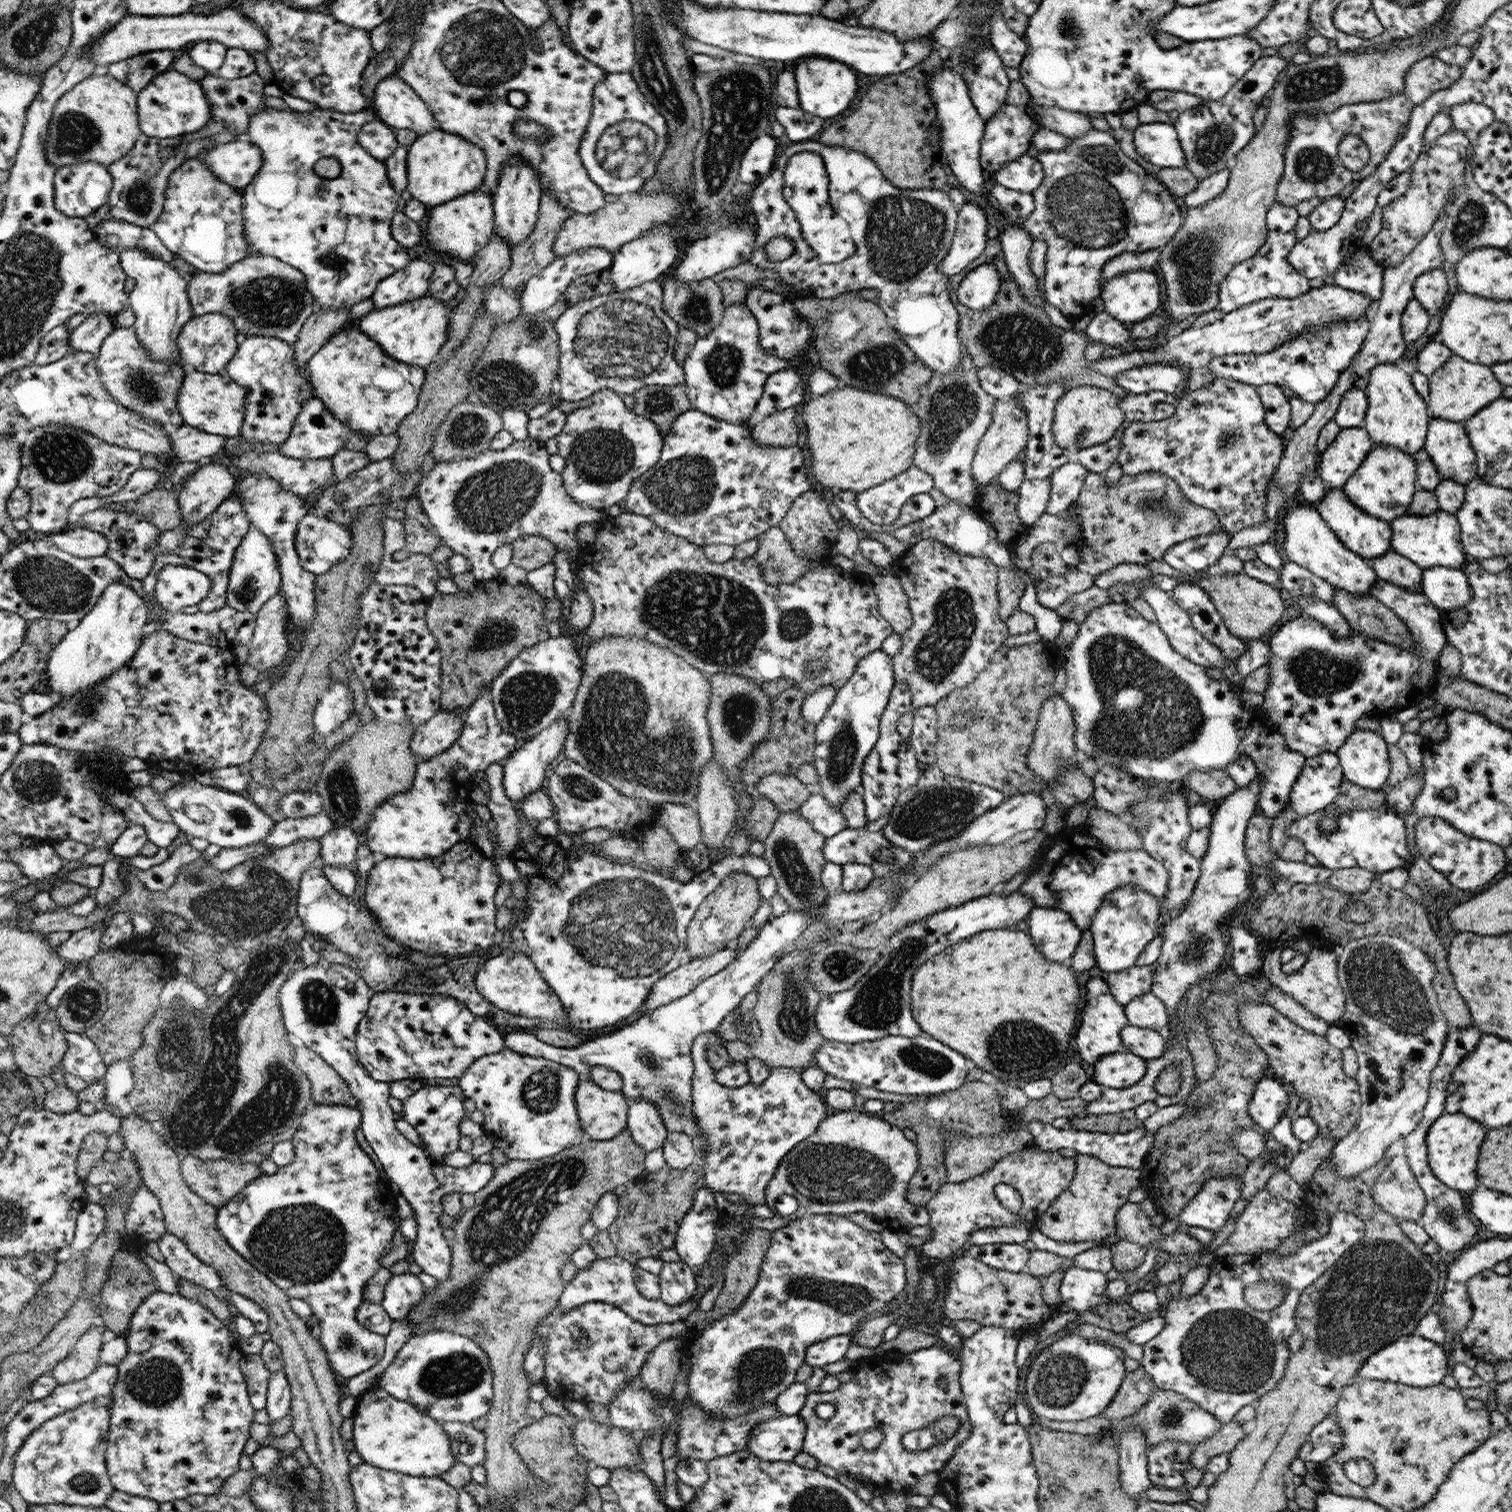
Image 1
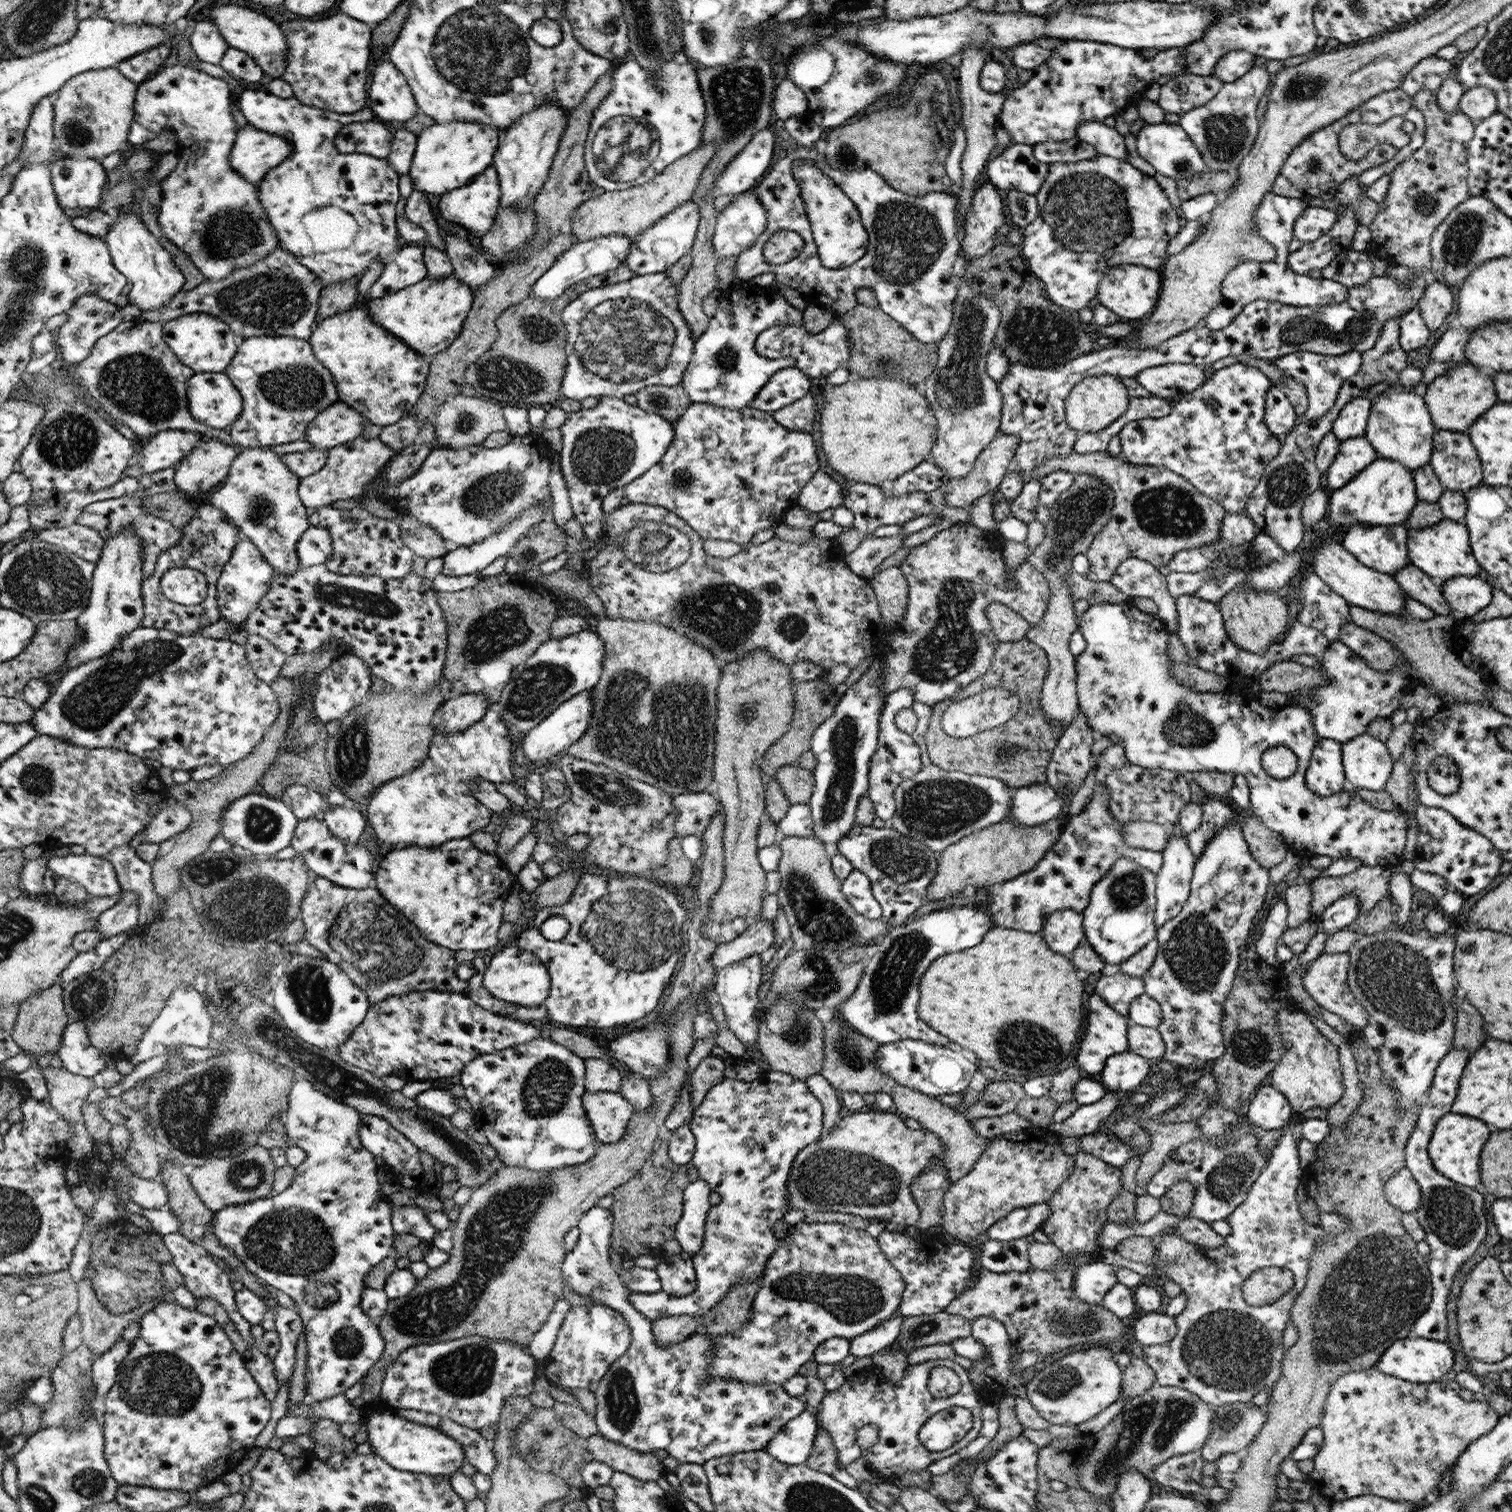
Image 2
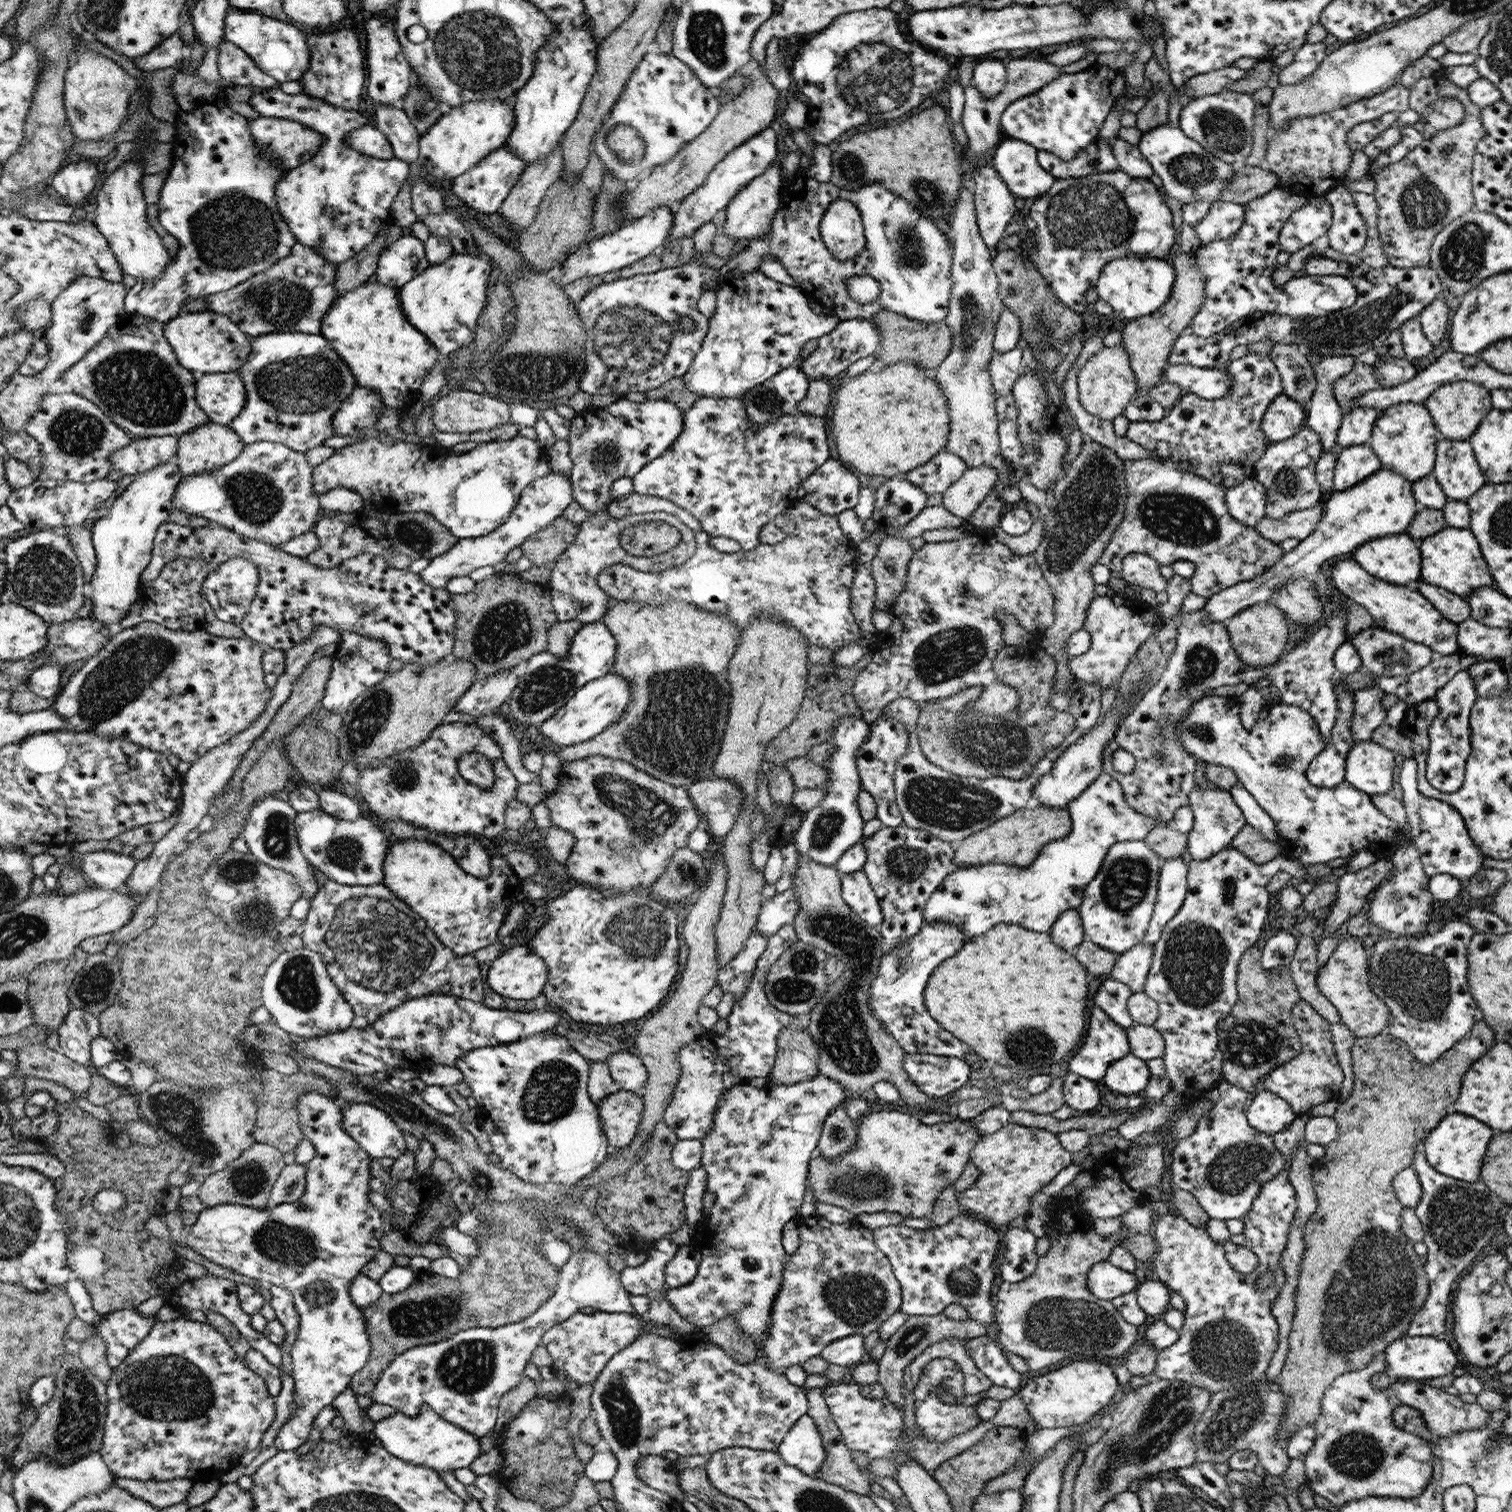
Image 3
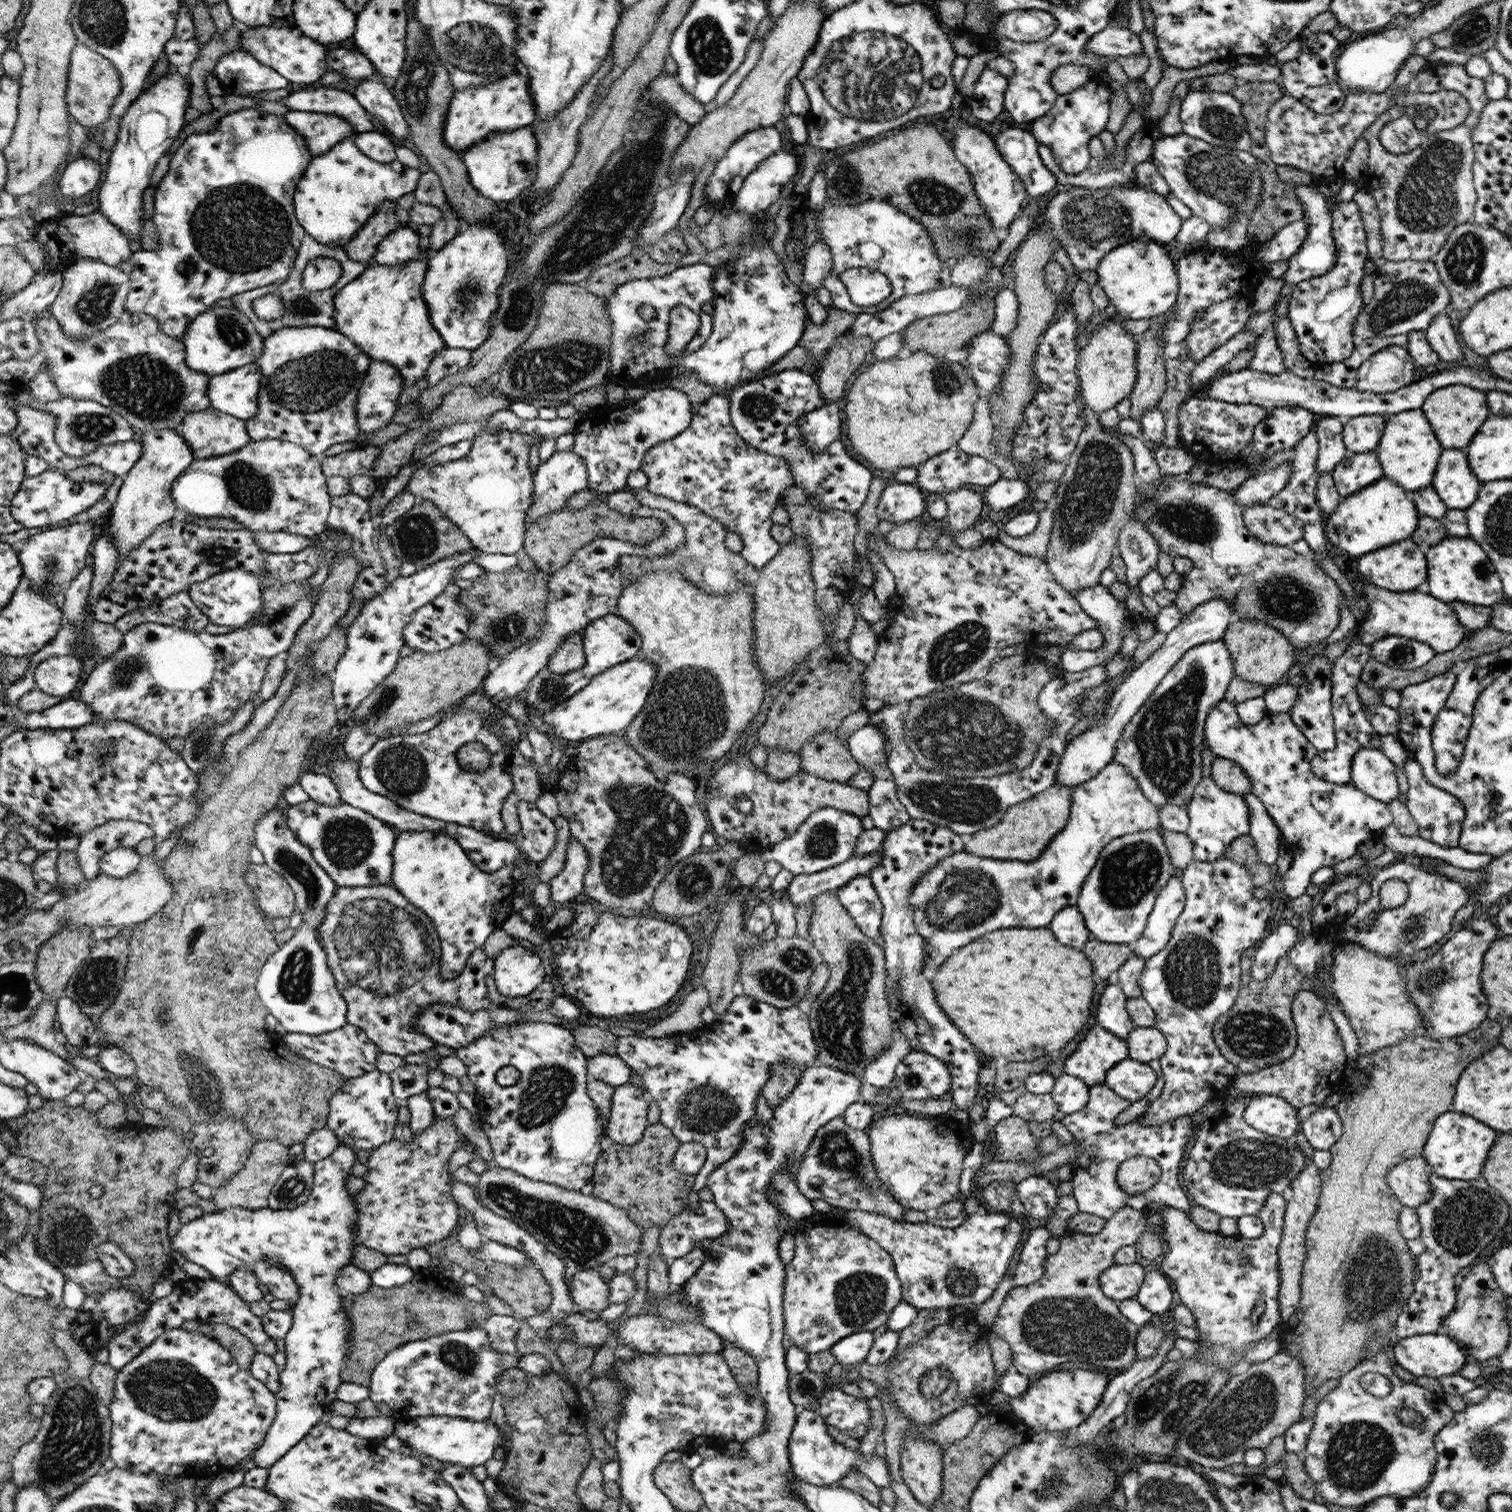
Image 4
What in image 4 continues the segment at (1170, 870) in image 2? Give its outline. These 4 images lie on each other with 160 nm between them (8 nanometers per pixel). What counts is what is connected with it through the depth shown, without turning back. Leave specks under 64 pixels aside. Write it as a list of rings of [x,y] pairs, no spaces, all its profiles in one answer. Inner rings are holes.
[[[1180,874],[1172,875],[1156,895],[1146,928],[1136,940],[1135,954],[1144,960],[1160,952],[1171,937],[1173,926],[1185,907],[1185,890]]]

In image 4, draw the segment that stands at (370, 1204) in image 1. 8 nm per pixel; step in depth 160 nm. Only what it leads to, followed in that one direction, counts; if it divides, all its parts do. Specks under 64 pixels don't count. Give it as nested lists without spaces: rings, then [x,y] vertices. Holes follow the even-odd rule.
[[[340,1144],[326,1158],[313,1164],[314,1186],[308,1200],[295,1209],[274,1210],[270,1207],[250,1210],[244,1207],[219,1209],[219,1211],[204,1213],[196,1220],[183,1223],[176,1236],[171,1237],[172,1250],[179,1250],[190,1262],[202,1266],[214,1276],[227,1277],[241,1266],[254,1268],[261,1260],[281,1262],[281,1266],[292,1273],[299,1284],[299,1297],[292,1308],[293,1322],[285,1336],[284,1370],[279,1373],[280,1386],[276,1394],[278,1398],[278,1413],[268,1429],[264,1444],[259,1446],[254,1459],[256,1466],[268,1468],[298,1445],[315,1426],[324,1422],[324,1414],[332,1410],[332,1403],[337,1399],[338,1388],[343,1384],[342,1373],[349,1360],[351,1352],[351,1330],[343,1298],[332,1287],[337,1282],[337,1274],[343,1266],[351,1264],[353,1249],[357,1244],[357,1204],[349,1193],[346,1179],[356,1174],[356,1163],[360,1162],[360,1150],[356,1146]]]

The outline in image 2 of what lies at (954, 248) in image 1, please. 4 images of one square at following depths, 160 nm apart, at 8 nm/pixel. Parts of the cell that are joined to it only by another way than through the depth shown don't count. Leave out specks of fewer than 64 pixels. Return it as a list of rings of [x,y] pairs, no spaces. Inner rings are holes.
[[[987,181],[974,194],[963,226],[961,252],[969,258],[984,256],[999,243],[998,228],[1009,223],[998,188]]]

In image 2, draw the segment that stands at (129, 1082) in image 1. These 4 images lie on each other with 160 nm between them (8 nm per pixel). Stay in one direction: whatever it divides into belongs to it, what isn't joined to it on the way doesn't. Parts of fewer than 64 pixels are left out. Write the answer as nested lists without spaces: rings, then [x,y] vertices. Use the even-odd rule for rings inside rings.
[[[182,985],[175,988],[167,998],[162,1012],[156,1020],[148,1027],[148,1031],[142,1035],[134,1056],[118,1059],[113,1064],[116,1071],[125,1077],[132,1073],[132,1070],[151,1058],[161,1056],[168,1048],[181,1045],[190,1045],[194,1048],[206,1048],[212,1043],[210,1034],[212,1032],[213,1019],[208,1015],[207,995],[211,993],[200,993],[192,985]]]

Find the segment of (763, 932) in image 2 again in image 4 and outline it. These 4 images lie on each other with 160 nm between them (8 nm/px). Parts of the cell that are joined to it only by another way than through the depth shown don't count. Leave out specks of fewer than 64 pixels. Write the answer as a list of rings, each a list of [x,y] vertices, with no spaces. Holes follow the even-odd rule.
[[[881,848],[866,856],[852,856],[843,864],[832,866],[814,874],[796,875],[785,895],[798,908],[820,893],[834,891],[850,882],[855,876],[868,875],[880,860]]]

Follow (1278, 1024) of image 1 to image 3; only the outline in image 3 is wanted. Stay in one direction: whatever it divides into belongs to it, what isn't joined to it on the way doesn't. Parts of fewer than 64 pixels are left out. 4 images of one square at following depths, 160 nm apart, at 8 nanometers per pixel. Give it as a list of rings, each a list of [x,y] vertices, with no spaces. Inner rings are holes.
[[[1304,1000],[1292,1007],[1291,1017],[1294,1029],[1301,1040],[1301,1052],[1293,1060],[1274,1068],[1263,1078],[1259,1088],[1276,1094],[1288,1102],[1294,1113],[1300,1114],[1336,1099],[1342,1091],[1344,1076],[1332,1043],[1331,1024]]]

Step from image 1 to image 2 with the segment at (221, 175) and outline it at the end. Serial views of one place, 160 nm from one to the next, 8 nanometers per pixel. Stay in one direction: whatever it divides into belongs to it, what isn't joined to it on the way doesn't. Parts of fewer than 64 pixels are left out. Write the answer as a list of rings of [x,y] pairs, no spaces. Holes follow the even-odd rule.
[[[246,124],[235,136],[231,167],[248,182],[257,184],[270,170],[290,158],[293,150],[287,136],[256,130]]]

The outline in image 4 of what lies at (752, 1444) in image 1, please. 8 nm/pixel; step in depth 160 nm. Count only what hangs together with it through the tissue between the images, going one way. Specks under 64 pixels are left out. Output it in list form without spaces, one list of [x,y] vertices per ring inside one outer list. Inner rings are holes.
[[[814,1407],[798,1409],[797,1419],[790,1438],[790,1461],[793,1474],[816,1486],[836,1485],[850,1471],[862,1471],[868,1479],[880,1488],[891,1487],[891,1476],[887,1459],[875,1453],[864,1458],[860,1451],[850,1451],[834,1441],[828,1433],[826,1420]]]

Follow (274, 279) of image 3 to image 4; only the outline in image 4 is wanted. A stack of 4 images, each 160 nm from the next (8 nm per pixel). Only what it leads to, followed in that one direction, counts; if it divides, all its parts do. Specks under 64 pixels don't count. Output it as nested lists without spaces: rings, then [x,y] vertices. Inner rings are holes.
[[[307,235],[303,238],[298,256],[295,258],[295,266],[291,270],[291,274],[286,281],[280,282],[278,285],[271,284],[268,286],[259,286],[258,288],[234,295],[232,297],[232,304],[234,308],[243,311],[243,313],[251,319],[256,330],[259,331],[264,339],[274,333],[275,330],[288,327],[300,328],[302,326],[324,326],[330,328],[335,325],[334,298],[338,296],[339,292],[342,292],[344,285],[347,285],[349,282],[354,281],[355,278],[360,277],[367,270],[367,267],[366,264],[358,262],[357,260],[352,259],[350,255],[346,254],[344,246],[337,246],[336,248],[332,248],[331,245],[324,246],[323,243],[320,243],[317,239]],[[321,256],[335,258],[342,265],[342,276],[340,276],[338,282],[336,282],[334,286],[326,288],[326,290],[319,290],[316,292],[307,291],[302,286],[301,275],[306,266],[308,266],[308,262],[315,258],[320,258]],[[273,292],[281,296],[285,313],[280,318],[274,320],[262,320],[261,318],[258,318],[258,315],[254,312],[254,301],[261,296],[266,296]]]

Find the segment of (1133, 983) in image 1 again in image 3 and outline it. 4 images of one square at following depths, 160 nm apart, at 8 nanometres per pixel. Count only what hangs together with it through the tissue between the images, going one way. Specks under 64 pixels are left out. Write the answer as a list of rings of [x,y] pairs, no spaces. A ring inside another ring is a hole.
[[[1106,979],[1101,983],[1096,992],[1094,1002],[1098,1005],[1116,1024],[1128,1029],[1135,1024],[1129,1013],[1127,1002],[1131,997],[1131,988],[1116,979]]]

